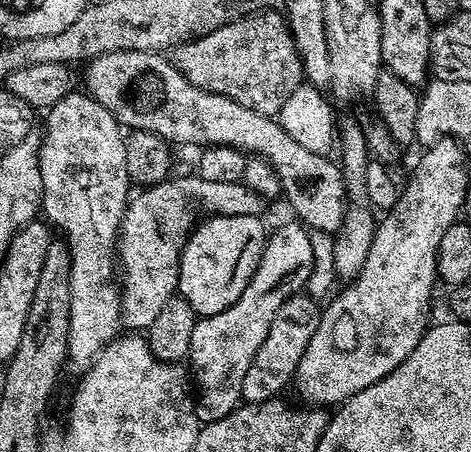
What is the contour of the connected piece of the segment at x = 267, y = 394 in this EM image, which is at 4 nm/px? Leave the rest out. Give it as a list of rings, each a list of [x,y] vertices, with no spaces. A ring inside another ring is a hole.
[[[297,294],[274,314],[274,322],[270,322],[270,331],[266,333],[266,342],[258,346],[258,354],[254,354],[254,362],[250,362],[250,370],[246,370],[246,378],[242,378],[241,401],[250,404],[264,404],[268,400],[277,399],[284,387],[293,383],[298,362],[302,362],[302,354],[306,354],[306,346],[310,346],[310,338],[314,338],[314,330],[320,321],[321,305],[316,305],[305,294]]]

